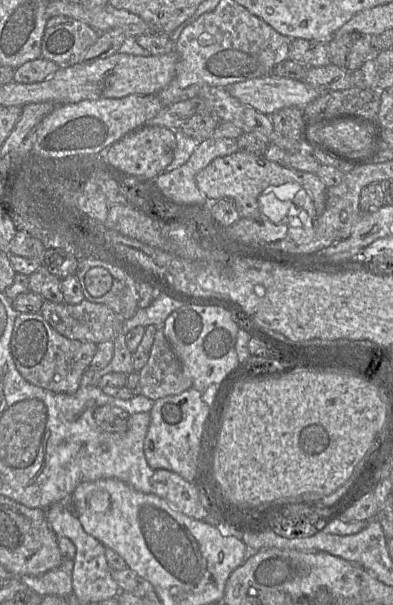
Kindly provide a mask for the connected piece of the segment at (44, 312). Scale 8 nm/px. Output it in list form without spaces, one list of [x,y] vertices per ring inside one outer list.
[[[87,299],[76,305],[44,300],[40,313],[60,335],[96,345],[113,341],[126,320],[106,305]]]

